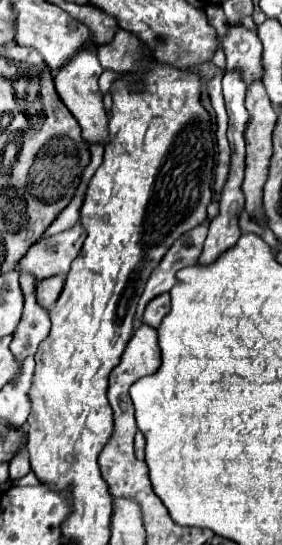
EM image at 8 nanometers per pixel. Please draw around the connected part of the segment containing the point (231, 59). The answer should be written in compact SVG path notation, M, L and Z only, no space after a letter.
M234 25L222 37L222 47L226 53L226 71L240 71L246 85L262 77L262 43L254 31Z

